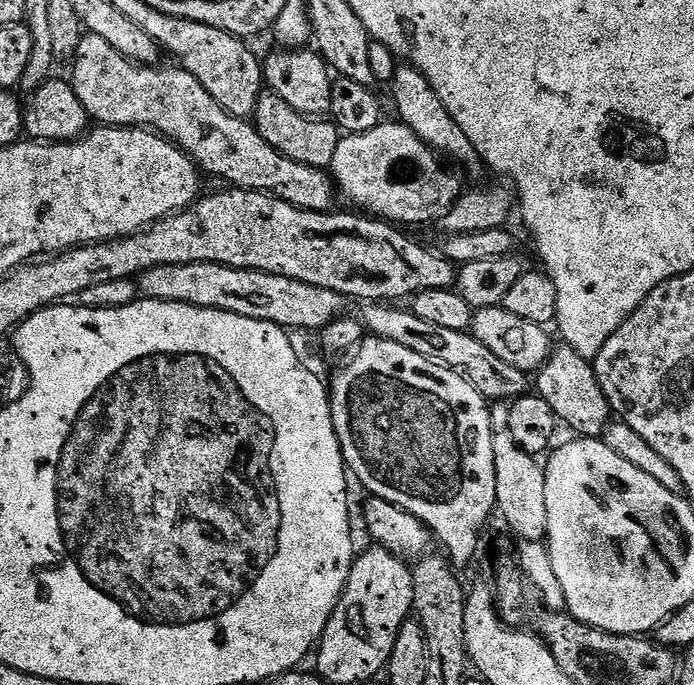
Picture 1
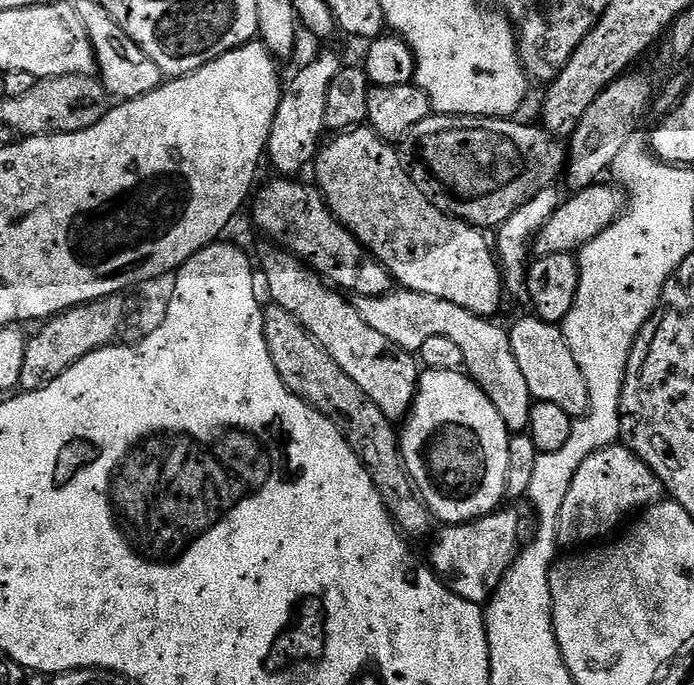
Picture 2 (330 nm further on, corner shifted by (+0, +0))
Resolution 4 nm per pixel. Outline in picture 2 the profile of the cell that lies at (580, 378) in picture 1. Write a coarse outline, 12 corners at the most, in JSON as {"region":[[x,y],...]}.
{"region":[[361,126],[314,184],[401,289],[495,317],[489,237]]}

